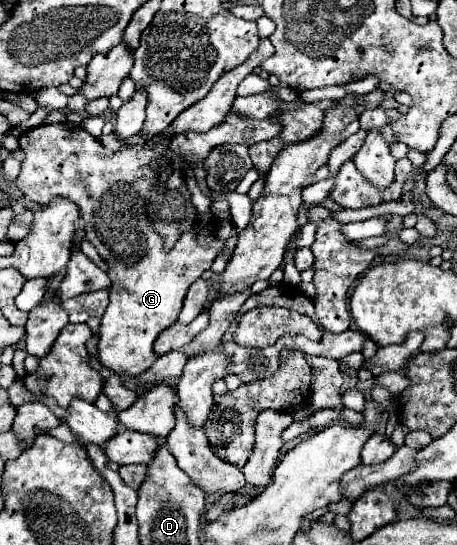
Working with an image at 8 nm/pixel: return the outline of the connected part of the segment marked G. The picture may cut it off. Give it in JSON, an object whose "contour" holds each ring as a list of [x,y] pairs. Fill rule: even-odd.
{"contour":[[[68,121],[40,125],[24,131],[20,137],[20,147],[24,149],[26,157],[22,161],[22,171],[16,179],[16,187],[24,193],[24,197],[28,197],[38,205],[48,205],[54,197],[66,197],[68,201],[74,201],[74,205],[78,205],[80,209],[80,219],[84,221],[86,239],[108,263],[108,277],[112,281],[110,303],[106,307],[106,313],[102,315],[98,339],[98,357],[102,365],[116,373],[126,375],[144,373],[156,361],[152,345],[158,333],[178,319],[188,287],[204,271],[212,267],[216,255],[226,245],[226,241],[218,237],[218,221],[210,221],[214,219],[214,213],[198,213],[198,221],[192,223],[186,231],[182,231],[174,247],[166,251],[164,235],[160,235],[154,229],[148,217],[148,201],[156,185],[154,169],[150,169],[150,165],[154,159],[160,157],[154,149],[146,145],[132,145],[122,151],[108,151],[96,137],[92,137],[88,131]]]}

